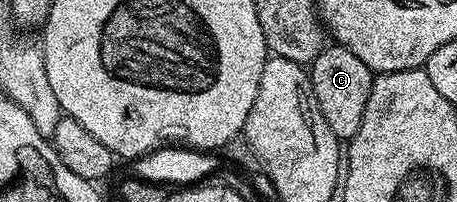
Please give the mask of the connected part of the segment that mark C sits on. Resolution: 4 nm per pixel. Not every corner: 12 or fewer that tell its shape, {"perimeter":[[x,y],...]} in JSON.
{"perimeter":[[326,45],[308,71],[319,112],[338,140],[363,124],[374,71]]}

